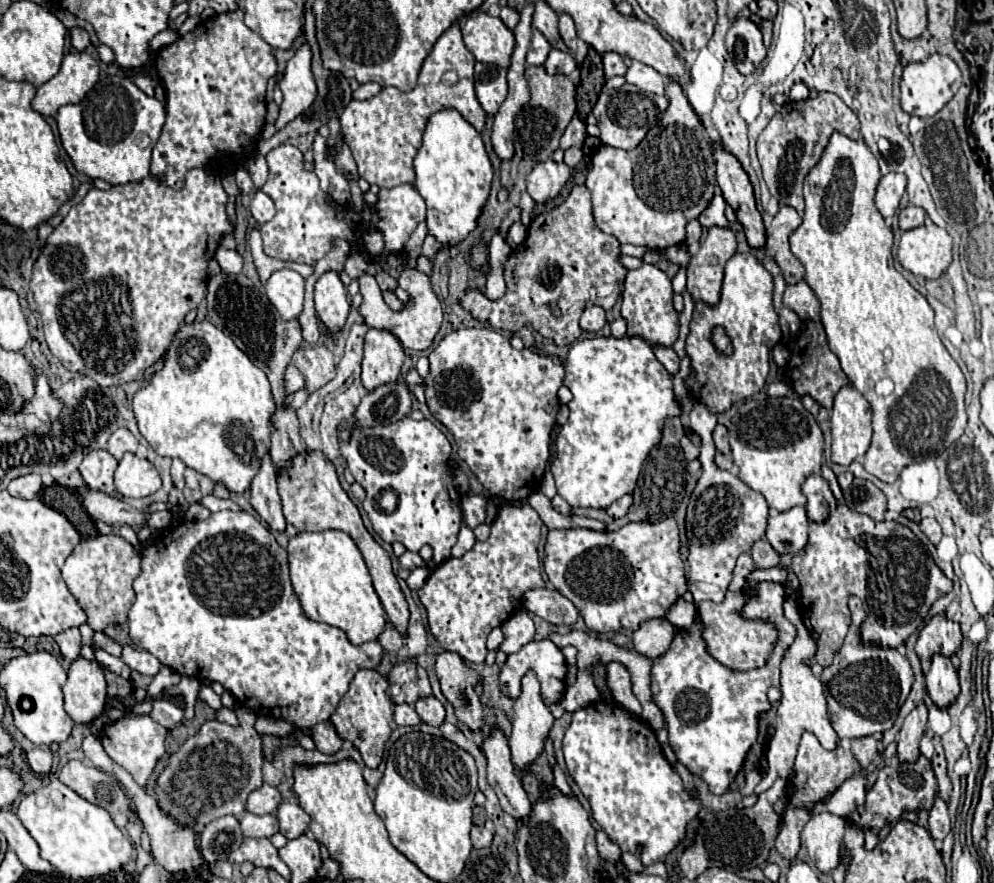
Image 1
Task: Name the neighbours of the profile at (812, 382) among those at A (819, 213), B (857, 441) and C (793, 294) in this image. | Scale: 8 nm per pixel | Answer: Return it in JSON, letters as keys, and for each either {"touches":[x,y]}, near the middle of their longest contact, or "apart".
{"A":{"touches":[833,352]},"B":{"touches":[836,393]},"C":{"touches":[812,321]}}

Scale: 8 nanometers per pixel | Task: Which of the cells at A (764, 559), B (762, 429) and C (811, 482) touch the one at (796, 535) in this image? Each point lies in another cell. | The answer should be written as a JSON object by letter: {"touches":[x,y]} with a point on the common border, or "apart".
{"A":{"touches":[771,546]},"B":{"touches":[788,509]},"C":{"touches":[806,513]}}

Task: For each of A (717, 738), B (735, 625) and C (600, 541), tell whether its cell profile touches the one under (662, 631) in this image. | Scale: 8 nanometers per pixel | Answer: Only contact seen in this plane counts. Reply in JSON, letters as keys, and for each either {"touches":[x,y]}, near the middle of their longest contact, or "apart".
{"A":{"touches":[667,648]},"B":"apart","C":{"touches":[647,620]}}

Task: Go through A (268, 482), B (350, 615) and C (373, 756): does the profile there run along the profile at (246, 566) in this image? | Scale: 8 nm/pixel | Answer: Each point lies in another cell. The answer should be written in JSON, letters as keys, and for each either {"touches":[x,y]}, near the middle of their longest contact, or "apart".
{"A":{"touches":[262,522]},"B":{"touches":[314,619]},"C":{"touches":[348,688]}}

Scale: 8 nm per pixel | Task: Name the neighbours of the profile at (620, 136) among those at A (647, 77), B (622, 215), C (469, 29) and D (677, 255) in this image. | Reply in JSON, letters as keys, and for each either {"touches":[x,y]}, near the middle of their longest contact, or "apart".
{"A":{"touches":[640,89]},"B":{"touches":[645,134]},"C":"apart","D":"apart"}

